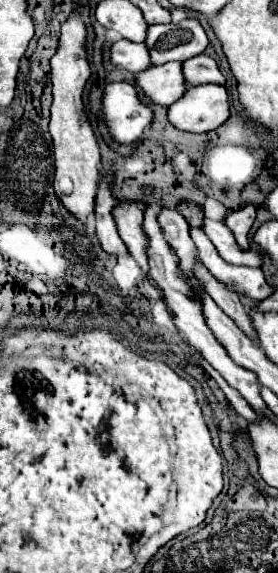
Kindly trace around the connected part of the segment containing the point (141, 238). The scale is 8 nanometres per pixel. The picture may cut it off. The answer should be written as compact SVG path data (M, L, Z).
M129 202L129 210L125 210L123 204L121 204L119 208L115 208L115 222L119 222L119 236L123 238L129 254L141 266L145 278L149 280L149 284L157 290L159 298L163 300L163 290L147 274L149 272L149 258L147 258L149 238L147 238L147 234L143 230L143 210L139 210L135 202Z

